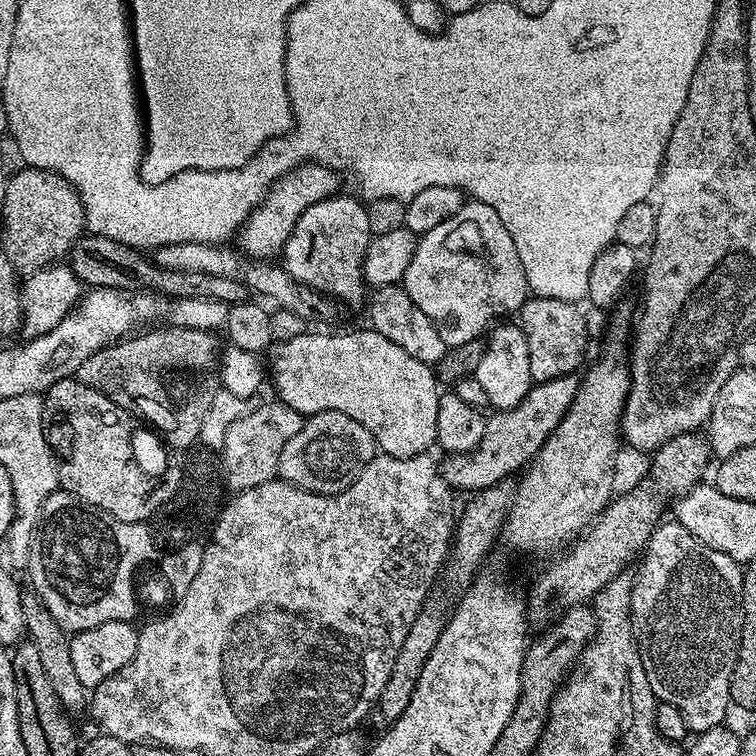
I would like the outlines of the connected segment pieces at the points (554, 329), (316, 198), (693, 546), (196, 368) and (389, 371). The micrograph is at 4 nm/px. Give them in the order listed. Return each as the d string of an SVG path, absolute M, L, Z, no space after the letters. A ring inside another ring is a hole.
M533 295L520 308L518 323L526 336L526 347L530 350L530 374L537 384L547 380L573 375L584 360L588 348L588 324L570 300L546 298Z
M301 164L292 172L280 177L271 188L264 200L251 214L238 233L239 251L243 255L261 262L272 262L283 253L286 242L302 214L311 204L322 202L329 196L341 191L340 180L333 169L323 168L321 164Z
M661 522L652 531L652 537L642 549L642 559L640 573L632 580L632 597L630 598L630 610L632 611L632 628L636 632L636 645L642 658L642 666L648 675L650 690L654 690L657 701L661 704L678 706L682 710L682 718L686 718L686 726L689 733L699 734L710 730L712 727L723 725L728 719L728 708L732 704L730 698L730 674L734 674L734 662L738 658L738 642L740 641L740 631L742 630L742 582L744 581L744 568L730 559L726 554L706 546L686 526L675 522Z
M175 326L165 327L158 332L148 332L145 336L133 335L131 338L110 344L107 348L99 348L90 358L86 358L86 362L82 362L82 366L76 371L75 379L106 394L110 402L122 406L133 417L141 416L156 432L164 428L161 437L170 438L176 441L176 444L186 444L193 441L197 428L200 428L201 416L205 416L216 401L218 365L222 348L221 345L216 345L216 336L212 332Z
M371 328L365 330L354 330L346 334L326 334L324 332L313 332L308 330L305 334L296 336L296 338L286 341L273 343L269 349L268 358L272 362L272 370L270 366L270 380L273 380L276 388L275 395L277 399L283 401L284 404L290 406L303 416L309 416L314 413L322 413L326 410L334 410L336 413L344 413L347 417L352 418L360 425L365 426L366 430L370 430L375 439L377 449L383 454L396 458L410 458L414 456L425 455L436 444L437 436L437 418L438 418L438 402L440 401L440 383L436 379L435 371L429 364L419 362L413 358L406 350L397 346L388 338L382 337L377 331Z

